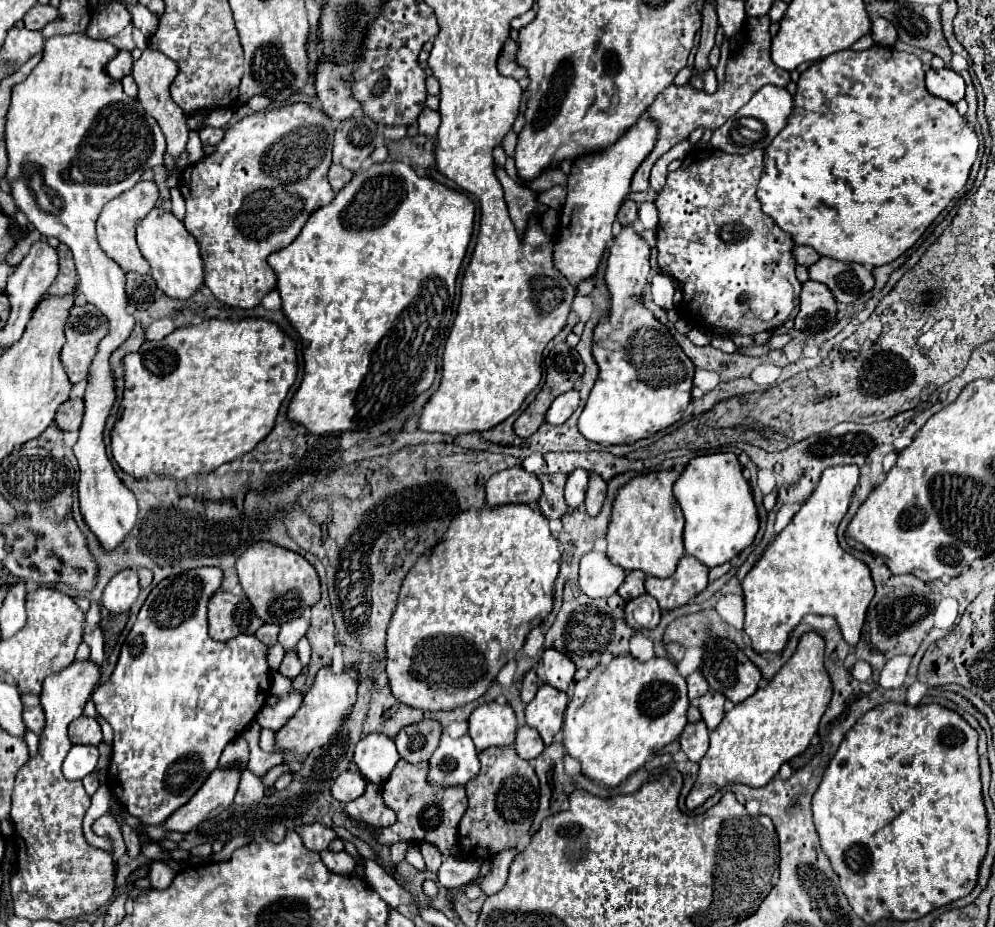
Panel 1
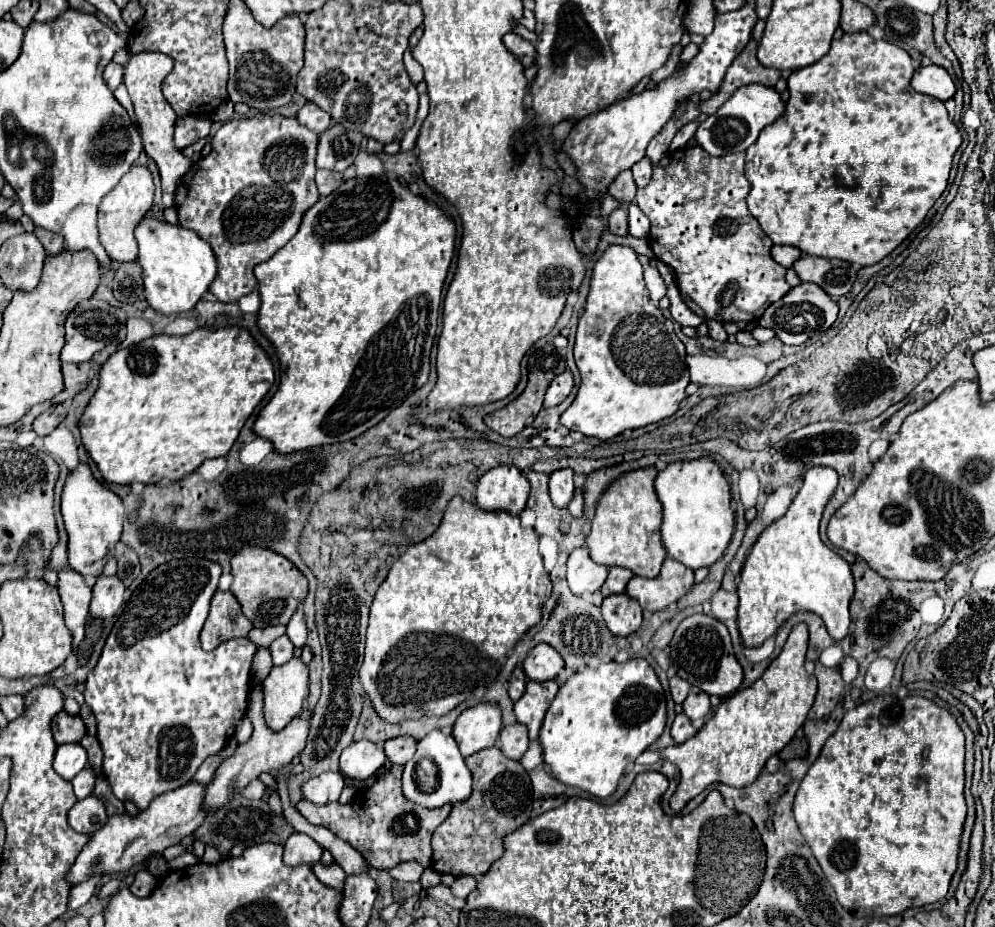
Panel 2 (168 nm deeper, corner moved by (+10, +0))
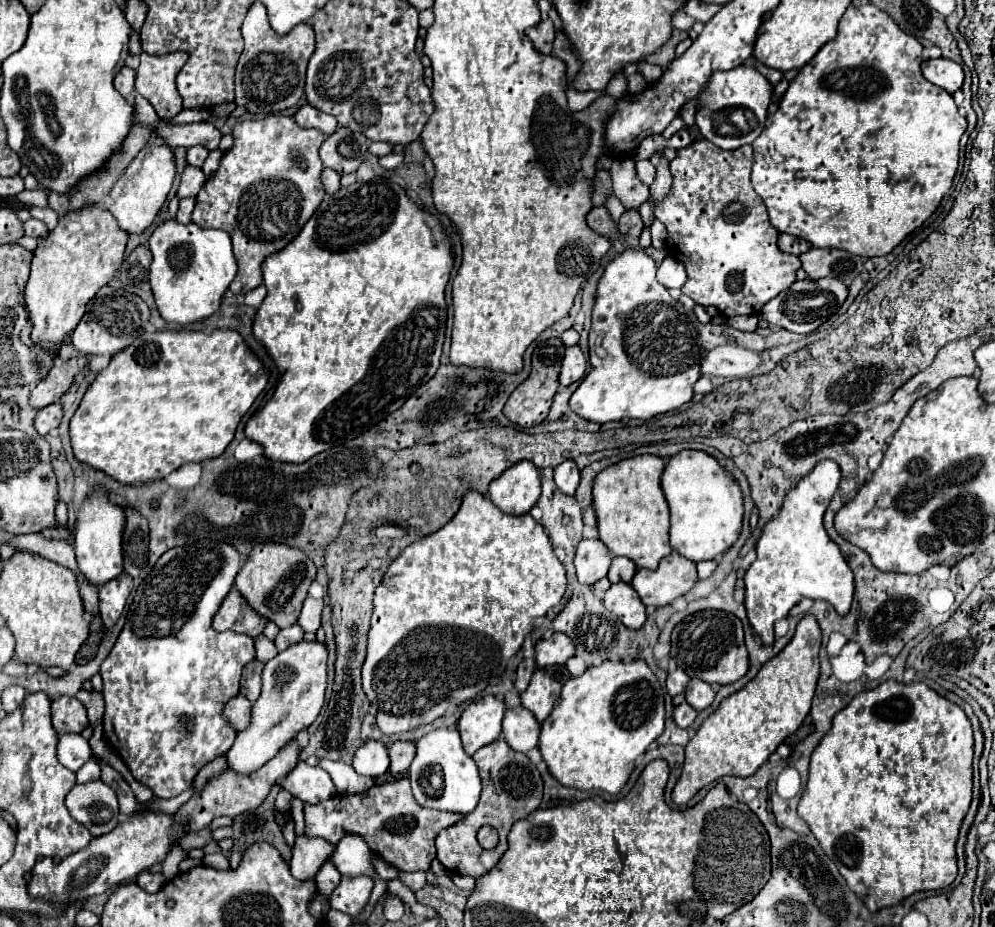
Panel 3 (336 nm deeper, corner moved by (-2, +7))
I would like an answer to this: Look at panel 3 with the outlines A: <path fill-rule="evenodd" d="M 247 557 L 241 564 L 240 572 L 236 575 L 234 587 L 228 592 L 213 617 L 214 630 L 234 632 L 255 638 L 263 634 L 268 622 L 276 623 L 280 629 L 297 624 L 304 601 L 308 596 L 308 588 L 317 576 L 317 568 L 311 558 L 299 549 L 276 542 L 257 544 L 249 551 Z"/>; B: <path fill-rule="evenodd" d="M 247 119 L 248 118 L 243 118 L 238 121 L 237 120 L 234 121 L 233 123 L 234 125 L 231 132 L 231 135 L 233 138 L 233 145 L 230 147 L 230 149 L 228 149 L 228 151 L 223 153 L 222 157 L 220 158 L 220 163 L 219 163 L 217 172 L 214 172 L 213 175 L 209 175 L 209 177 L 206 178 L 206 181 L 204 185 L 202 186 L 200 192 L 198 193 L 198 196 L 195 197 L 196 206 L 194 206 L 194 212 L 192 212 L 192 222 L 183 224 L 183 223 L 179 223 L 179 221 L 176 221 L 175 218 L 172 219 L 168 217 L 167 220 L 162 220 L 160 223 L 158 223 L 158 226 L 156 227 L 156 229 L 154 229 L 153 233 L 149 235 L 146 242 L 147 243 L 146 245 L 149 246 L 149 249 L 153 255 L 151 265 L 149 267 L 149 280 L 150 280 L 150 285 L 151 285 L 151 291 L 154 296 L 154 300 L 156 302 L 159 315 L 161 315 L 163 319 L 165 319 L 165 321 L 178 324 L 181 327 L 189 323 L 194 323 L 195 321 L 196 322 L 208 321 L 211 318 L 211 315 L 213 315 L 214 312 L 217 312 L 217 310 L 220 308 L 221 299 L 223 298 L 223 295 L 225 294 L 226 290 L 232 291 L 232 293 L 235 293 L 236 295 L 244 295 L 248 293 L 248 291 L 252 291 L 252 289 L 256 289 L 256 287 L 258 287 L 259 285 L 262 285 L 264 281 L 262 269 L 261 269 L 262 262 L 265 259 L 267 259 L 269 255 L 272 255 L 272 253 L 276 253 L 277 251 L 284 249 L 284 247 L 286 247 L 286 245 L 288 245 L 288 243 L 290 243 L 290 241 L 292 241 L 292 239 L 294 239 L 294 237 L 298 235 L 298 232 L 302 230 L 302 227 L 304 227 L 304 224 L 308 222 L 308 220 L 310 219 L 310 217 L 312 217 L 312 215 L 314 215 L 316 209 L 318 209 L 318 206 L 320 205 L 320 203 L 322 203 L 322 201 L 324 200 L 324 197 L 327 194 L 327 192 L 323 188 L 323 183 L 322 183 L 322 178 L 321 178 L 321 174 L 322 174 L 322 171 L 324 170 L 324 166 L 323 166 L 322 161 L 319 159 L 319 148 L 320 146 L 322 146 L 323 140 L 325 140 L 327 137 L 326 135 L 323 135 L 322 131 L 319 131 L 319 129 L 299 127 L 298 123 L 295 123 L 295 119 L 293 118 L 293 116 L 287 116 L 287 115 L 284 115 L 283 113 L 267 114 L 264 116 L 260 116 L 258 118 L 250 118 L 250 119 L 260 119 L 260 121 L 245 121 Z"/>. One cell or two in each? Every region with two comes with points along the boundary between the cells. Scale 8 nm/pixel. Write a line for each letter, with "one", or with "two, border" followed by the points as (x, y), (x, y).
A: two, border (234, 586), (241, 596), (269, 621)
B: two, border (192, 222), (220, 228), (229, 236), (237, 266), (229, 289)

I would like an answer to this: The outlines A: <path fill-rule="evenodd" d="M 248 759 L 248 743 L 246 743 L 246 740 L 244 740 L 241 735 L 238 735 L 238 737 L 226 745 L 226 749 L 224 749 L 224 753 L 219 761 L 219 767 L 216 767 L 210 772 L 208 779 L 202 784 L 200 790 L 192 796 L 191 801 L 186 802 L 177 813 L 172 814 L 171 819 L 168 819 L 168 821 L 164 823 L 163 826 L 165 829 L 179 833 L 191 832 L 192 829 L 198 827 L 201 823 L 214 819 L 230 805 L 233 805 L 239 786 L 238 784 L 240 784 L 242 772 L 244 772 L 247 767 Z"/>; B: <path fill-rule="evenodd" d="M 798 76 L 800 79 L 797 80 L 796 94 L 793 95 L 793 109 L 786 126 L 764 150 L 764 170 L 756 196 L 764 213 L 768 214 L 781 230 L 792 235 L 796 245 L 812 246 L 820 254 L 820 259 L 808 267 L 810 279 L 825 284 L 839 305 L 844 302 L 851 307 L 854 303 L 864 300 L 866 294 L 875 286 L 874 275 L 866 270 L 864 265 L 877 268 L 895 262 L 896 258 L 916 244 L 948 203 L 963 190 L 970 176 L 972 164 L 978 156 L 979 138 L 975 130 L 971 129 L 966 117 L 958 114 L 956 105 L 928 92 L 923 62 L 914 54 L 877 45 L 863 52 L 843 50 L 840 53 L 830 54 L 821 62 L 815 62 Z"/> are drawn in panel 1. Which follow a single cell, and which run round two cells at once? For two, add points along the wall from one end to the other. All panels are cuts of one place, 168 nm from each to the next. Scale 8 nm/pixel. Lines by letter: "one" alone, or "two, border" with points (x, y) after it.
A: two, border (219, 767), (232, 763), (240, 763), (245, 767)
B: two, border (821, 257), (827, 256), (863, 265)

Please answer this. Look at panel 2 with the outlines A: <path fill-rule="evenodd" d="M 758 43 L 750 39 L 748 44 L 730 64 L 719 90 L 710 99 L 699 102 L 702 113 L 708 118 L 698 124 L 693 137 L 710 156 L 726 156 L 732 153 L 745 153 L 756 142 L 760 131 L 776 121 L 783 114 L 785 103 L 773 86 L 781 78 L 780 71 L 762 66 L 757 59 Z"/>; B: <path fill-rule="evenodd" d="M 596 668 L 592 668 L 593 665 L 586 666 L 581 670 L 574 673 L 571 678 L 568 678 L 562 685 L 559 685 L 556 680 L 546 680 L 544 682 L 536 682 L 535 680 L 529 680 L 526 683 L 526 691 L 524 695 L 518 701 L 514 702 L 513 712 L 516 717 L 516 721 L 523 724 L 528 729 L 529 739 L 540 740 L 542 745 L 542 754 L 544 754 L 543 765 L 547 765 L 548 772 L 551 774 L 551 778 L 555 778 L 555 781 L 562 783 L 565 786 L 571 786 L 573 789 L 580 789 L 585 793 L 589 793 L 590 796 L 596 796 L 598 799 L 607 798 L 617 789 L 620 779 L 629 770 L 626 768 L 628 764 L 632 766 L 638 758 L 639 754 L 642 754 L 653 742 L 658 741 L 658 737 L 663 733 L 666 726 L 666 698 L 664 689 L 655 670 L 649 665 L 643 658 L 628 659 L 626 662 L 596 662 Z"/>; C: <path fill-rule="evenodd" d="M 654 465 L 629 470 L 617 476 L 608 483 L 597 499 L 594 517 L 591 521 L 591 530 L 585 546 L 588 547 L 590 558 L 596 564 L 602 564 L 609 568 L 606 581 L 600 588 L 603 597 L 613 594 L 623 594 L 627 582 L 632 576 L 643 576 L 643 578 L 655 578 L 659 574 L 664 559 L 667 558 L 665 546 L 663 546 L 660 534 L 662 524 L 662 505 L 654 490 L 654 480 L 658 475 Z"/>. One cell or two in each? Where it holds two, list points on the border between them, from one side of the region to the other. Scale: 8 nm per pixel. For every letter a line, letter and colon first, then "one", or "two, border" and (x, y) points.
A: two, border (772, 87), (755, 82), (740, 85), (708, 115)
B: two, border (559, 685), (542, 718), (538, 731), (539, 738)
C: two, border (609, 568), (612, 566), (626, 567), (634, 575)

